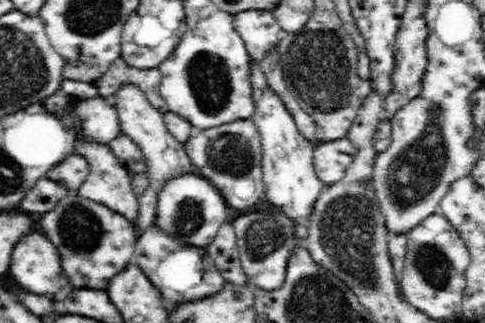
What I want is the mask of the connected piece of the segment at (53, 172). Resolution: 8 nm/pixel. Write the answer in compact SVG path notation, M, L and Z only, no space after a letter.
M74 152L46 172L45 177L68 190L78 190L90 174L90 165L84 155Z

